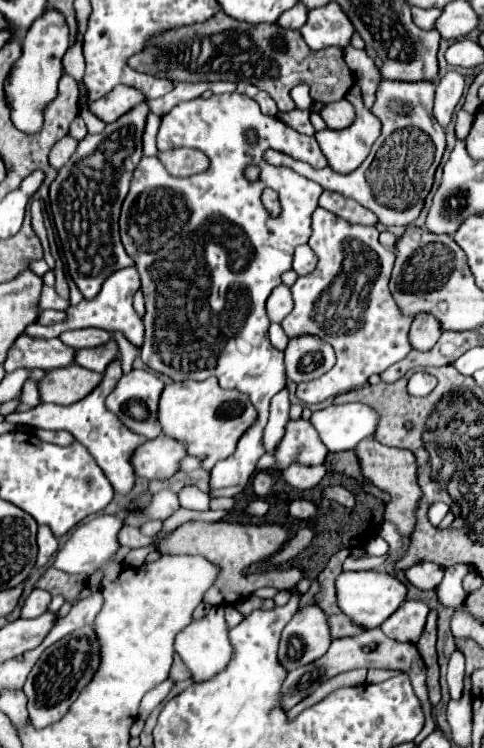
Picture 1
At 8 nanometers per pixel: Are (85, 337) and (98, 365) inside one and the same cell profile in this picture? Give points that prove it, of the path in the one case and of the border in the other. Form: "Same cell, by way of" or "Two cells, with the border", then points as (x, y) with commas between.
Two cells, with the border (75, 351), (86, 348), (95, 348), (96, 346), (106, 344), (106, 342), (109, 342), (111, 339), (113, 339)

